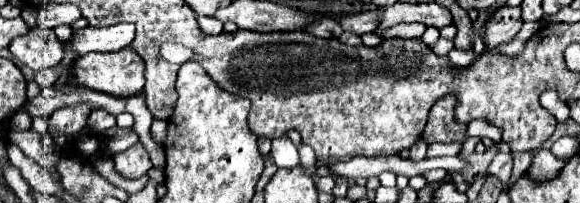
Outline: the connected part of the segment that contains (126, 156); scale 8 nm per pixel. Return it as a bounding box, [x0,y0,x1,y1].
[114,142,152,178]

